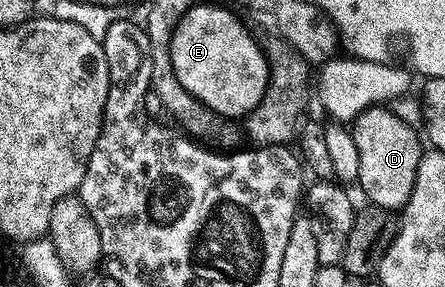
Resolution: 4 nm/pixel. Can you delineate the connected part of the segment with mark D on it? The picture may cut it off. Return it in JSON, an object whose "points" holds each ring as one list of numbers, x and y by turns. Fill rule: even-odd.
{"points":[[383,104,372,105,355,117,350,128,354,147,358,147,358,188,369,197,367,200,379,209,400,211,414,191,414,179,418,179,422,137,398,114,391,113,390,109]]}

